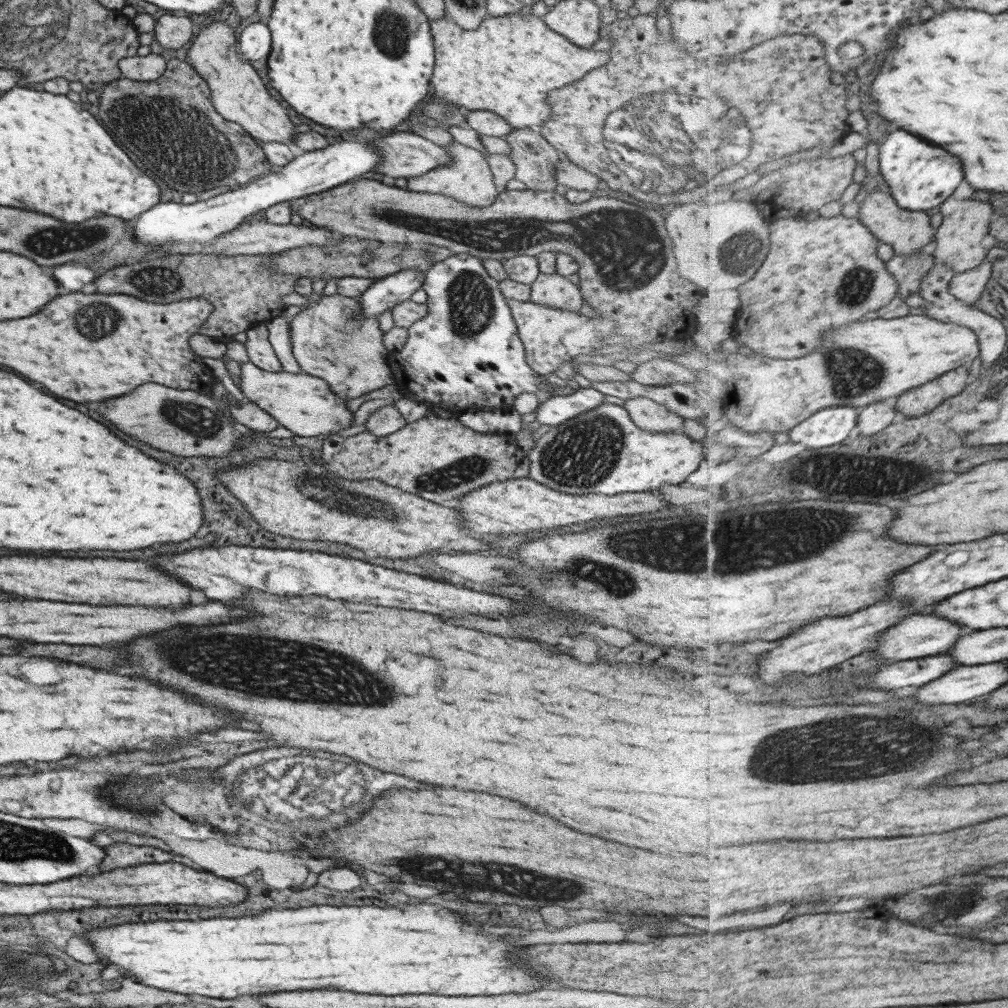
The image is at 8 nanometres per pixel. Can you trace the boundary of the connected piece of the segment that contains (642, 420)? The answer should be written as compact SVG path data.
M648 397L630 398L625 400L623 407L629 412L634 424L646 432L682 433L694 429L682 416Z

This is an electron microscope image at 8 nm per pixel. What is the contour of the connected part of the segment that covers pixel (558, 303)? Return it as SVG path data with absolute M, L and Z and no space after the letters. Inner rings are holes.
M540 273L531 284L530 300L536 304L578 312L584 299L578 285L561 274Z

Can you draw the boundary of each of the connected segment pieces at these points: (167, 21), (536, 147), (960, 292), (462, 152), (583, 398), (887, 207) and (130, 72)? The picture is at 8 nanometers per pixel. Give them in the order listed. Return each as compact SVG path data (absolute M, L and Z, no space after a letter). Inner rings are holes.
M164 15L156 21L154 37L164 49L180 49L189 43L193 36L190 19L182 18L182 15Z
M517 128L512 129L506 140L512 147L509 157L516 165L515 178L524 182L528 189L535 191L554 191L558 185L555 179L555 166L560 161L559 151L552 149L549 142L543 137L539 129Z
M984 261L980 267L972 270L957 273L950 285L950 292L954 293L959 299L973 305L978 302L993 276L995 264L990 261Z
M455 140L451 142L451 145L442 147L451 158L449 163L433 168L431 171L422 174L422 176L408 178L407 189L412 192L446 195L458 199L471 207L485 207L486 205L494 204L499 192L487 157L480 151Z
M580 388L562 395L552 395L536 409L536 420L555 427L604 402L604 394L594 388Z
M885 179L879 190L870 193L864 204L860 206L859 217L882 243L890 244L898 255L916 256L937 236L937 228L932 226L932 216L926 211L902 208Z
M155 53L146 56L134 55L119 60L119 69L123 78L150 82L160 78L167 67L167 61Z

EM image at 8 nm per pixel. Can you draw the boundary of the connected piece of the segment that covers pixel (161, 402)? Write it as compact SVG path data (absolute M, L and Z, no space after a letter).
M158 383L142 384L126 396L104 400L98 412L132 438L176 456L226 457L234 451L238 438L221 402L191 389L180 390Z

